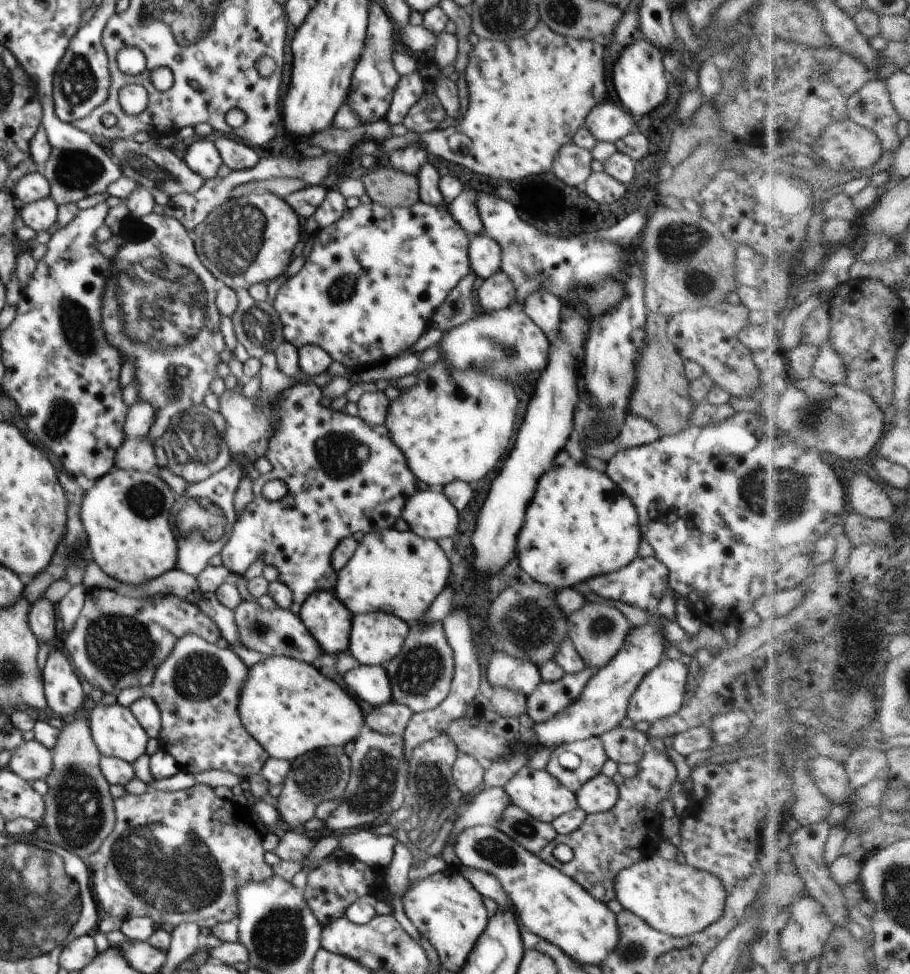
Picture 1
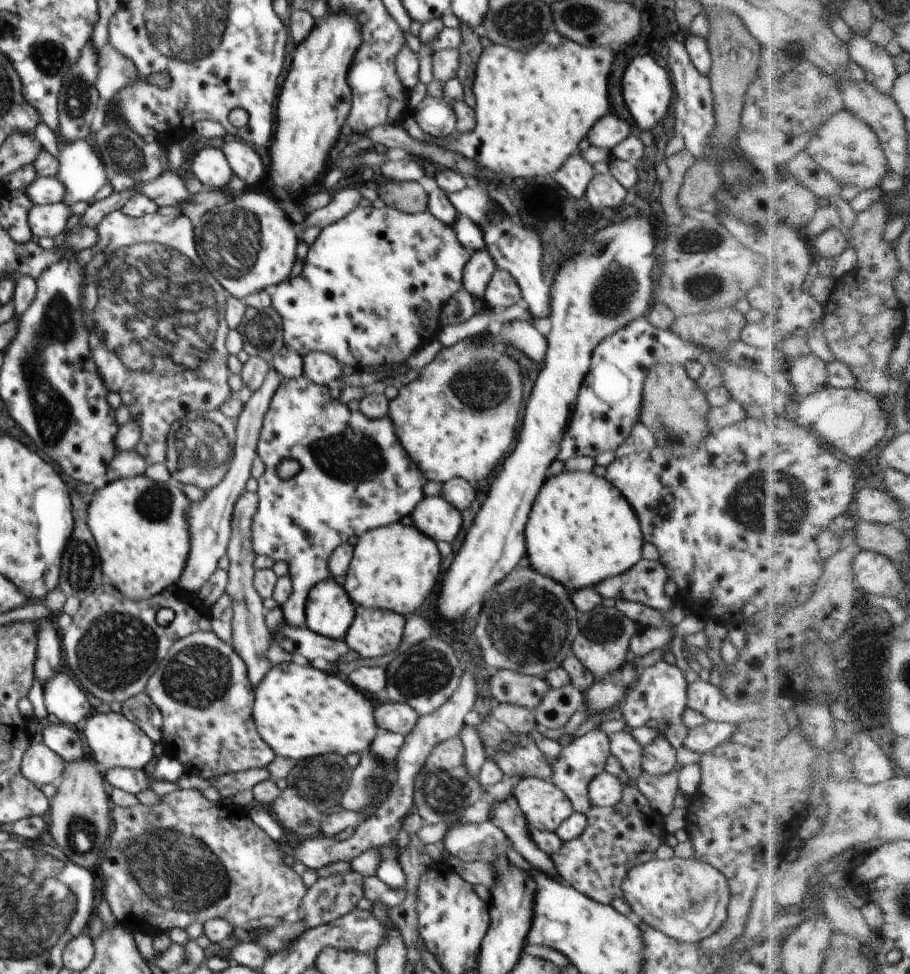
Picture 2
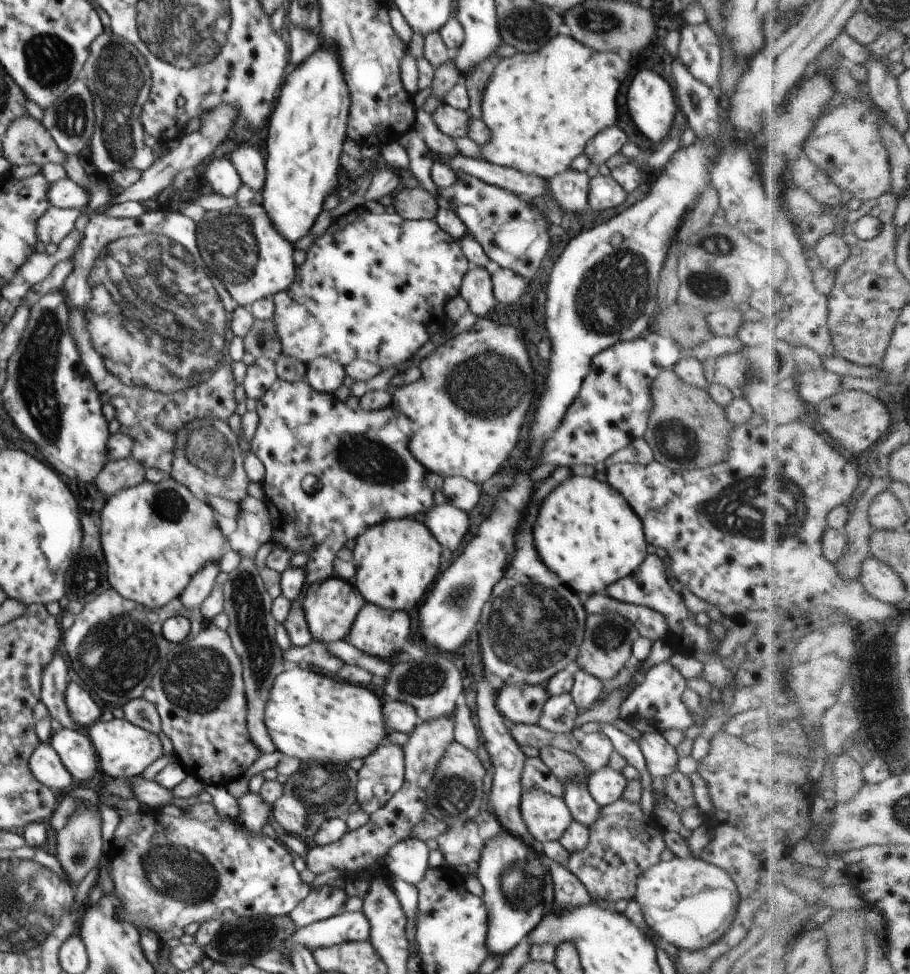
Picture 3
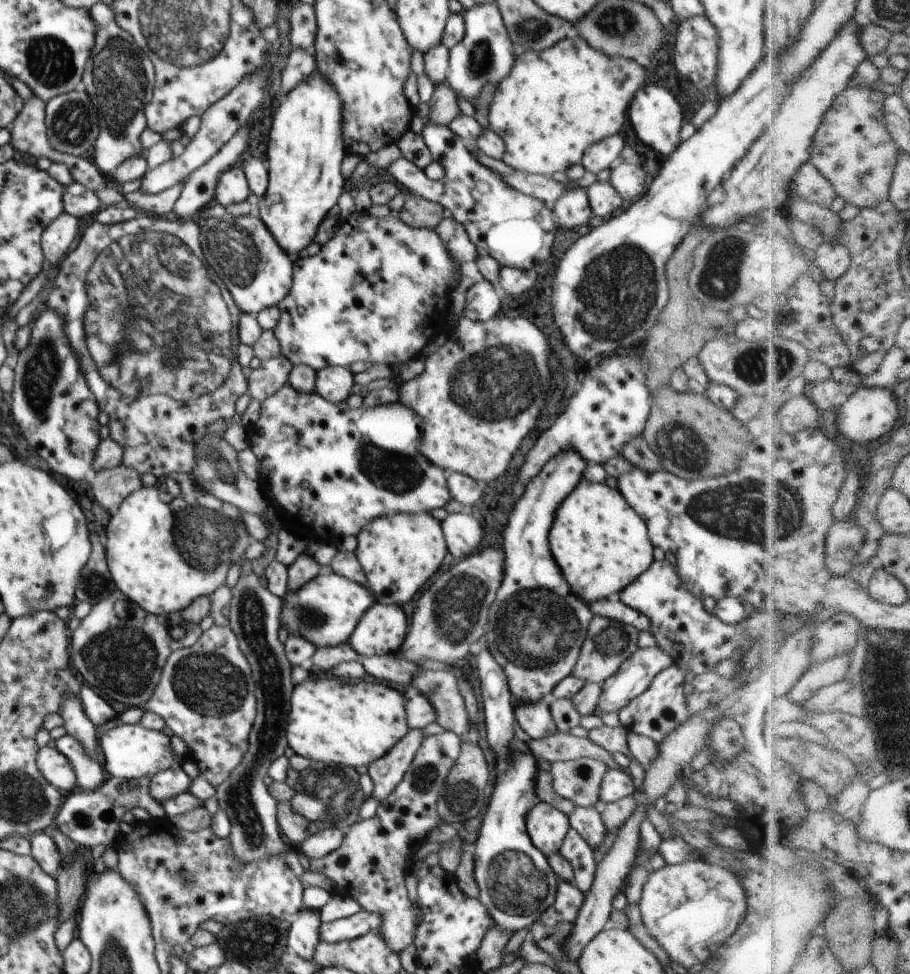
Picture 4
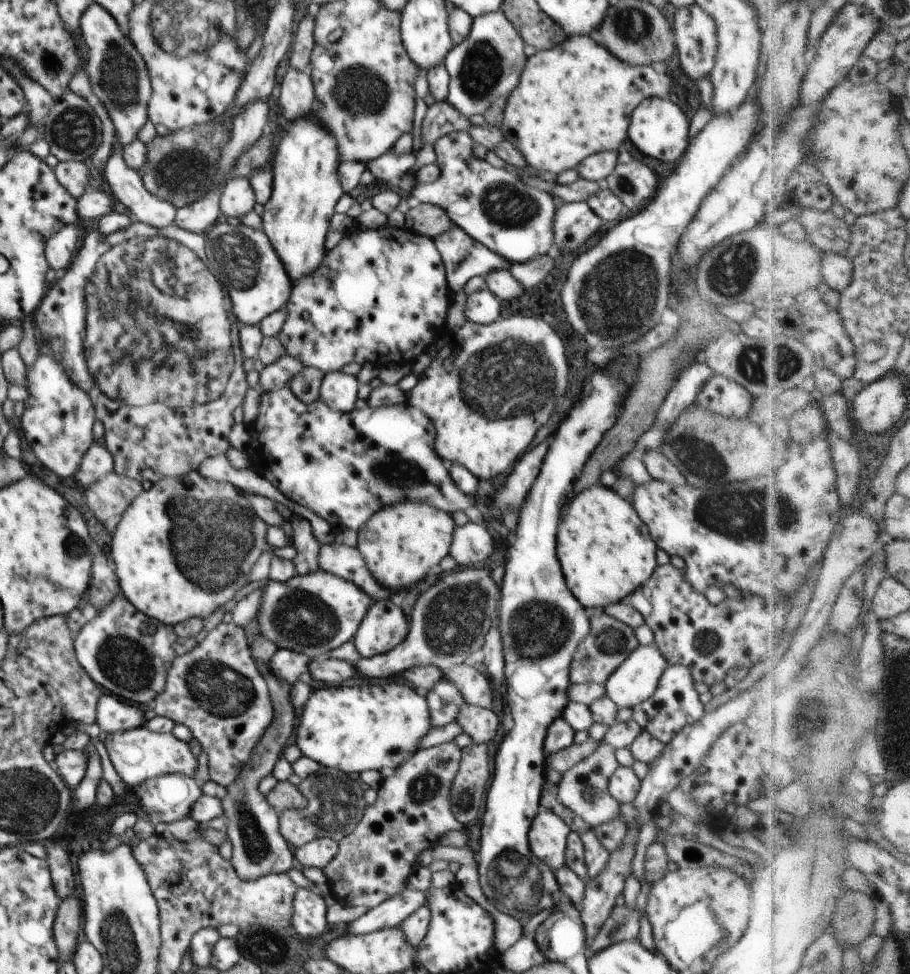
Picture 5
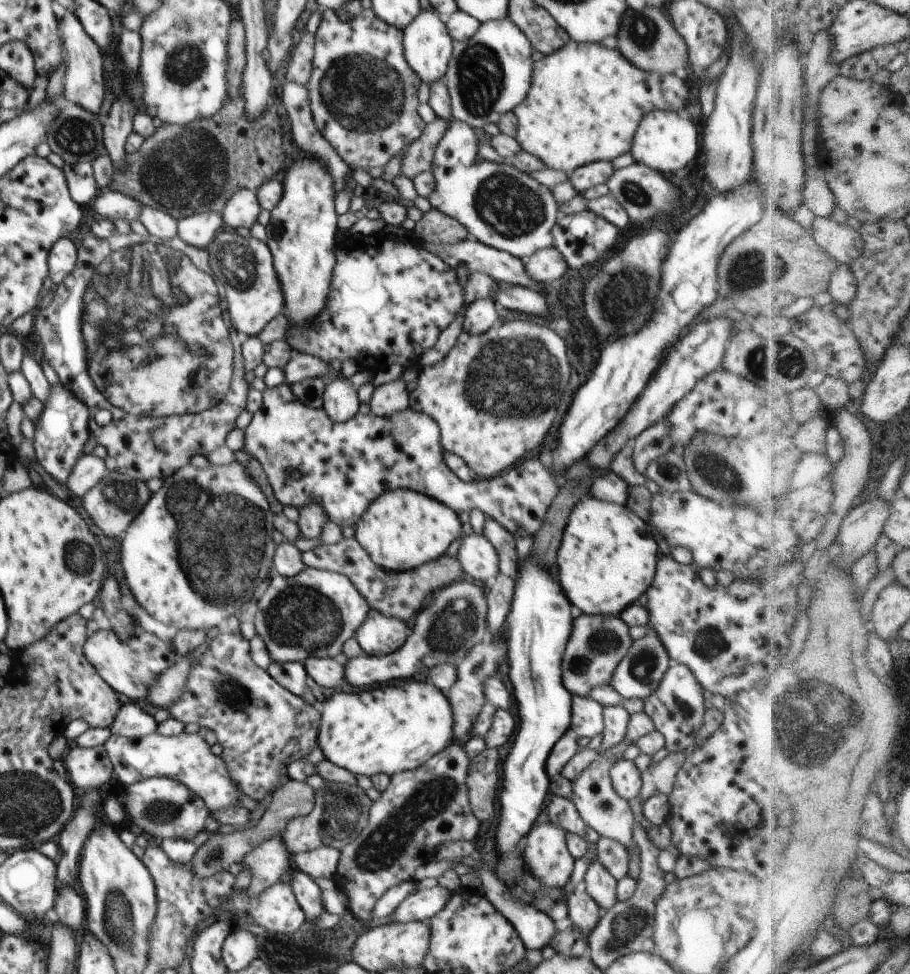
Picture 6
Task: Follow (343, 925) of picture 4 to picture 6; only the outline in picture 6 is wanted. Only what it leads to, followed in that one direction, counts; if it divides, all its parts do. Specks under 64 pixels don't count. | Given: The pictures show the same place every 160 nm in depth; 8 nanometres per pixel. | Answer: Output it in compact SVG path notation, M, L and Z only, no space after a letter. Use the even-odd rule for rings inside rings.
M440 884L427 889L418 887L418 892L409 894L393 912L393 921L429 921L446 906L453 893Z

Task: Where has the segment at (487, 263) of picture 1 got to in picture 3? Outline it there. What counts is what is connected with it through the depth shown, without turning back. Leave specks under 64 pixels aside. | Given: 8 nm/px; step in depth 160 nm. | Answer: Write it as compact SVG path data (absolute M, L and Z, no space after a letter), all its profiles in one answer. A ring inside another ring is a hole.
M482 267L467 271L459 288L459 295L466 301L470 312L479 318L488 316L496 306L491 275Z

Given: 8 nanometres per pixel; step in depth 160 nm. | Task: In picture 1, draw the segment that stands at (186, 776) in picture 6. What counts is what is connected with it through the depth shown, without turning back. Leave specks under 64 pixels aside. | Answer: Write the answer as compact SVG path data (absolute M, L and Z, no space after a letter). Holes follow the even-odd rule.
M101 702L96 705L89 705L87 710L87 721L101 755L105 757L116 757L133 764L140 756L147 752L149 736L142 728L142 725L135 719L129 707L115 703L105 706Z

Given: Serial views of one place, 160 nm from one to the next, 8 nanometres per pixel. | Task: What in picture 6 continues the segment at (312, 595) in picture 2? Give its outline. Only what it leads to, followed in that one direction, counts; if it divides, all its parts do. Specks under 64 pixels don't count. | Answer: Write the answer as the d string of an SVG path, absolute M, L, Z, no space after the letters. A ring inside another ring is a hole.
M312 567L293 577L276 574L257 603L253 623L274 663L301 663L308 657L341 658L344 643L355 636L372 611L347 576Z

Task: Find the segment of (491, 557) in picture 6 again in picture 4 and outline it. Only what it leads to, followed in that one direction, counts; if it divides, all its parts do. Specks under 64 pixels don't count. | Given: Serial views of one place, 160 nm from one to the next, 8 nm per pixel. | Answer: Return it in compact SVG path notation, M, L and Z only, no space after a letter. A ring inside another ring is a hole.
M467 512L450 513L441 521L443 535L450 554L456 559L478 552L478 546L484 540L484 530L478 520L474 520Z

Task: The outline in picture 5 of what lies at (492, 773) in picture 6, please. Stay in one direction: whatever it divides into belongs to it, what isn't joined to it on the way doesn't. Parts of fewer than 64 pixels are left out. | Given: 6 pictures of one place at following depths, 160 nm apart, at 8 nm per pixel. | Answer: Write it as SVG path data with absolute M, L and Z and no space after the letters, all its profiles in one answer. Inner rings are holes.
M472 743L461 750L459 769L451 788L451 811L462 824L476 820L490 780L487 743Z

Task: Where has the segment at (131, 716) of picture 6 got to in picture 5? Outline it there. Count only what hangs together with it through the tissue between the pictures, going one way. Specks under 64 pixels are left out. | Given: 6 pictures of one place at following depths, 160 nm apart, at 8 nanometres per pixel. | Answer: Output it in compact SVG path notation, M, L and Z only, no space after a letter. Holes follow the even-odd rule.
M103 694L97 704L97 723L106 734L121 733L144 726L144 710L121 702L116 695Z

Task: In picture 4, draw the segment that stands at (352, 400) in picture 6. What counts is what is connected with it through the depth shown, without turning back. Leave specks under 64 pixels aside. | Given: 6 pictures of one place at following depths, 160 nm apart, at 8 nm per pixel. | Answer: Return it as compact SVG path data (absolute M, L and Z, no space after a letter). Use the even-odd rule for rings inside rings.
M325 366L316 371L315 392L323 399L333 403L341 403L352 395L354 373L349 367Z

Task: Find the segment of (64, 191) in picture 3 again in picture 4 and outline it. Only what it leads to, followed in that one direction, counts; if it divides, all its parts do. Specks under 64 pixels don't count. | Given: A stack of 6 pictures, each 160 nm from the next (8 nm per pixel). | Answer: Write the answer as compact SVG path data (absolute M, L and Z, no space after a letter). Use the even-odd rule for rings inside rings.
M74 182L65 187L63 207L66 213L76 218L94 217L101 208L101 202L94 191Z

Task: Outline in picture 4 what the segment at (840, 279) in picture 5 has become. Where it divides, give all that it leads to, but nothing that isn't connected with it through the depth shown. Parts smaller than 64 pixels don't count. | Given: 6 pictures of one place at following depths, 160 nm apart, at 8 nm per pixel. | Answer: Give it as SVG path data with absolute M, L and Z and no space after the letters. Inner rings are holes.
M825 242L814 254L824 278L836 282L846 276L853 263L853 254L844 244Z

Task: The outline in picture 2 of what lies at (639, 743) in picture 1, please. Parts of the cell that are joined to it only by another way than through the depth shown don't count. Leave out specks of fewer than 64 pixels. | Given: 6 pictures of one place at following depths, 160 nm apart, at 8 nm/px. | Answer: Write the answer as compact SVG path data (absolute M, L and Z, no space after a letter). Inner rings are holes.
M624 731L609 734L609 745L611 754L621 761L621 764L628 773L630 787L637 788L637 778L644 772L641 762L643 747Z

